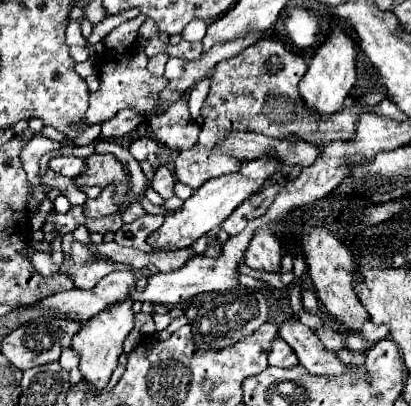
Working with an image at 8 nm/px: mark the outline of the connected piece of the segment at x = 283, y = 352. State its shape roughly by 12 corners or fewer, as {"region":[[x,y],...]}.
{"region":[[274,338],[268,364],[296,366],[292,348],[282,338]]}

